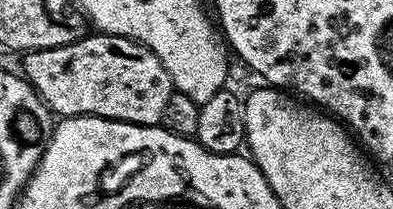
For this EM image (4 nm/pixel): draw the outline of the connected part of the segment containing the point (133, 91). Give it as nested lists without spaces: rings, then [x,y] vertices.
[[[88,34],[82,40],[72,44],[29,52],[23,57],[22,75],[40,95],[57,117],[101,116],[107,120],[121,120],[127,124],[160,124],[162,110],[166,110],[166,101],[173,92],[172,79],[166,74],[166,66],[144,44],[128,40],[124,36],[107,34]]]

